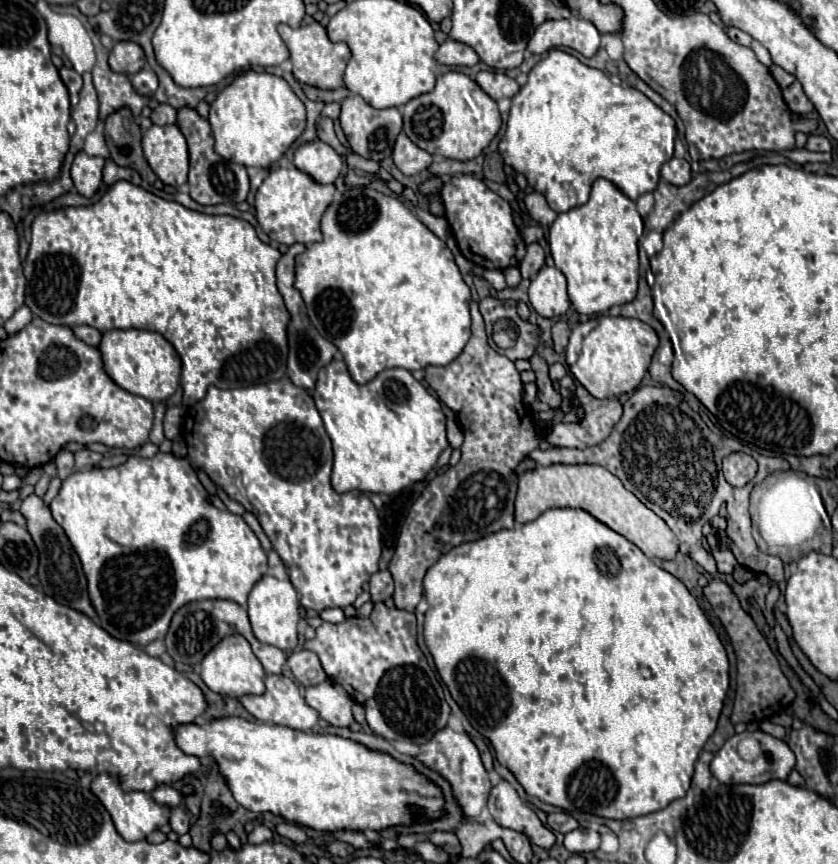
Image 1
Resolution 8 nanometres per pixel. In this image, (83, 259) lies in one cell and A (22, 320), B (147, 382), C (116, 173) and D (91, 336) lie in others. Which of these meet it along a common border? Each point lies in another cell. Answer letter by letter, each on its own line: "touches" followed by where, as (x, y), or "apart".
A: touches (29, 309)
B: touches (161, 336)
C: touches (126, 180)
D: touches (88, 325)

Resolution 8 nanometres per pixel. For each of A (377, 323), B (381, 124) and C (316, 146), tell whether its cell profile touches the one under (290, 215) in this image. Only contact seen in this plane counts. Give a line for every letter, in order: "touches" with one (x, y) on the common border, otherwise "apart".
A: touches (320, 222)
B: apart
C: touches (309, 175)

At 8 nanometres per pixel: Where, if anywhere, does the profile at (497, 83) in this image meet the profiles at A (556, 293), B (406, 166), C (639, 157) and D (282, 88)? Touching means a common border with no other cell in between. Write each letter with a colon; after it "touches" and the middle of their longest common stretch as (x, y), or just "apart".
A: apart
B: apart
C: touches (515, 93)
D: apart

